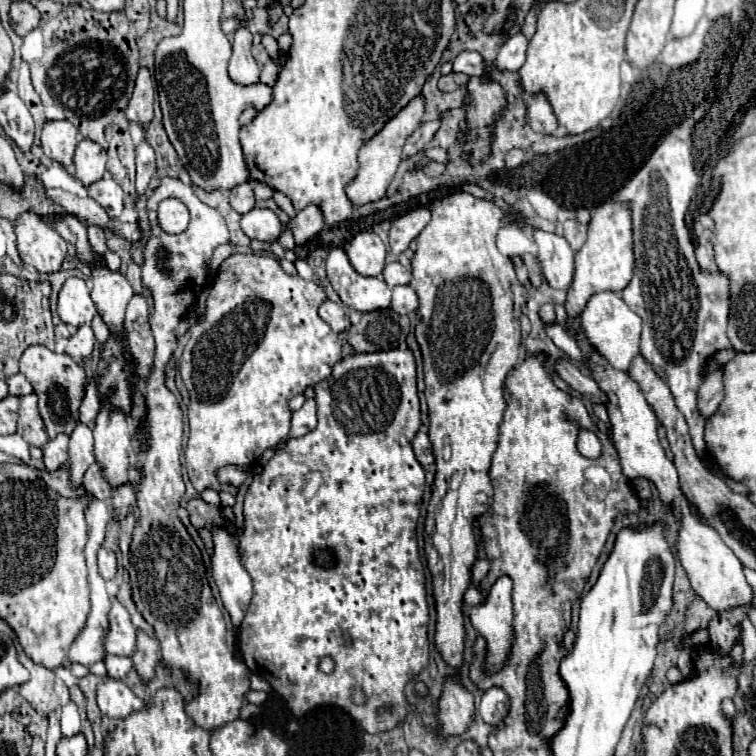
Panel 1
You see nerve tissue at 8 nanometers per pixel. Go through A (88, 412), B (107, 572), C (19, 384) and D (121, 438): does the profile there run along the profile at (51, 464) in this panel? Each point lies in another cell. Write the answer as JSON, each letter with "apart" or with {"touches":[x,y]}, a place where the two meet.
{"A":"apart","B":"apart","C":"apart","D":"apart"}

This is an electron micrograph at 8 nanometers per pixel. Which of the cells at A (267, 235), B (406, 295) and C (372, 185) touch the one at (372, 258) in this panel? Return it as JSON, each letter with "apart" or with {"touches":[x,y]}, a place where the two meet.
{"A":"apart","B":"apart","C":"apart"}

